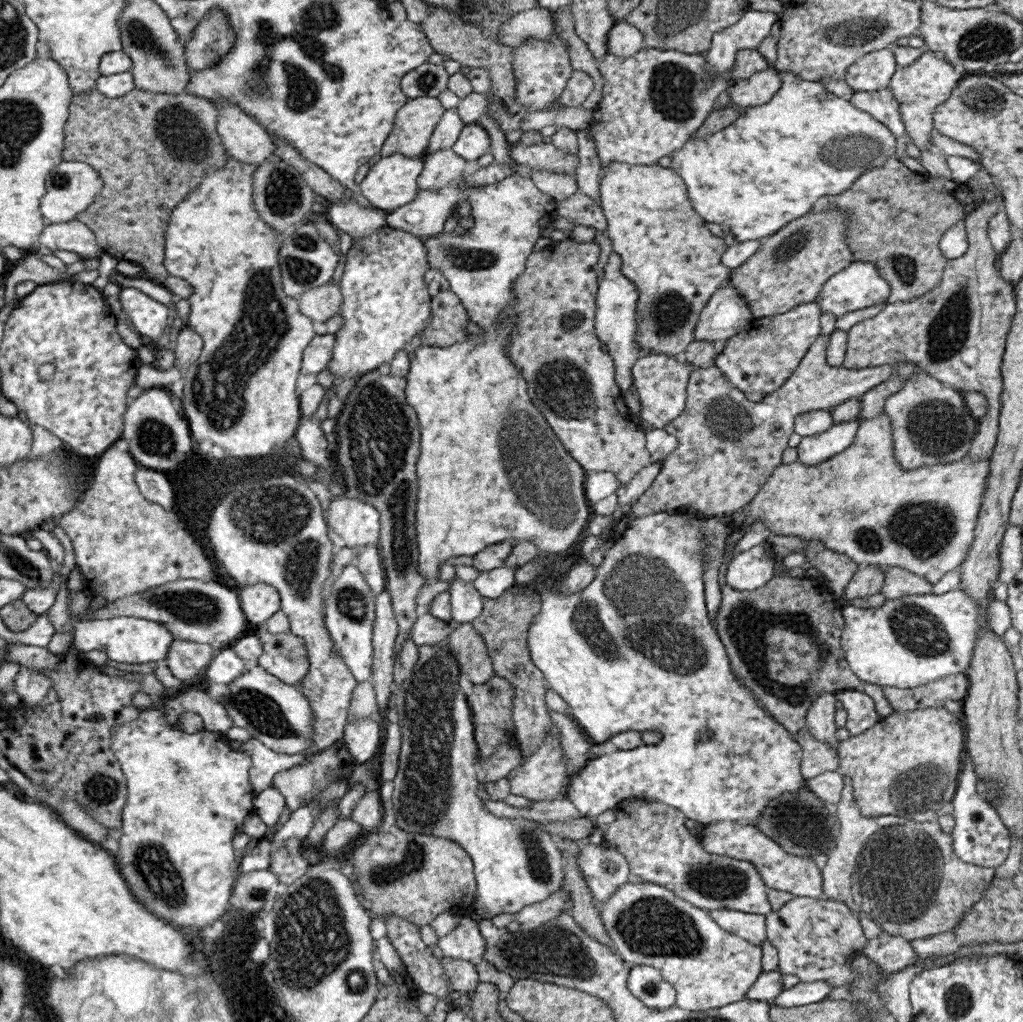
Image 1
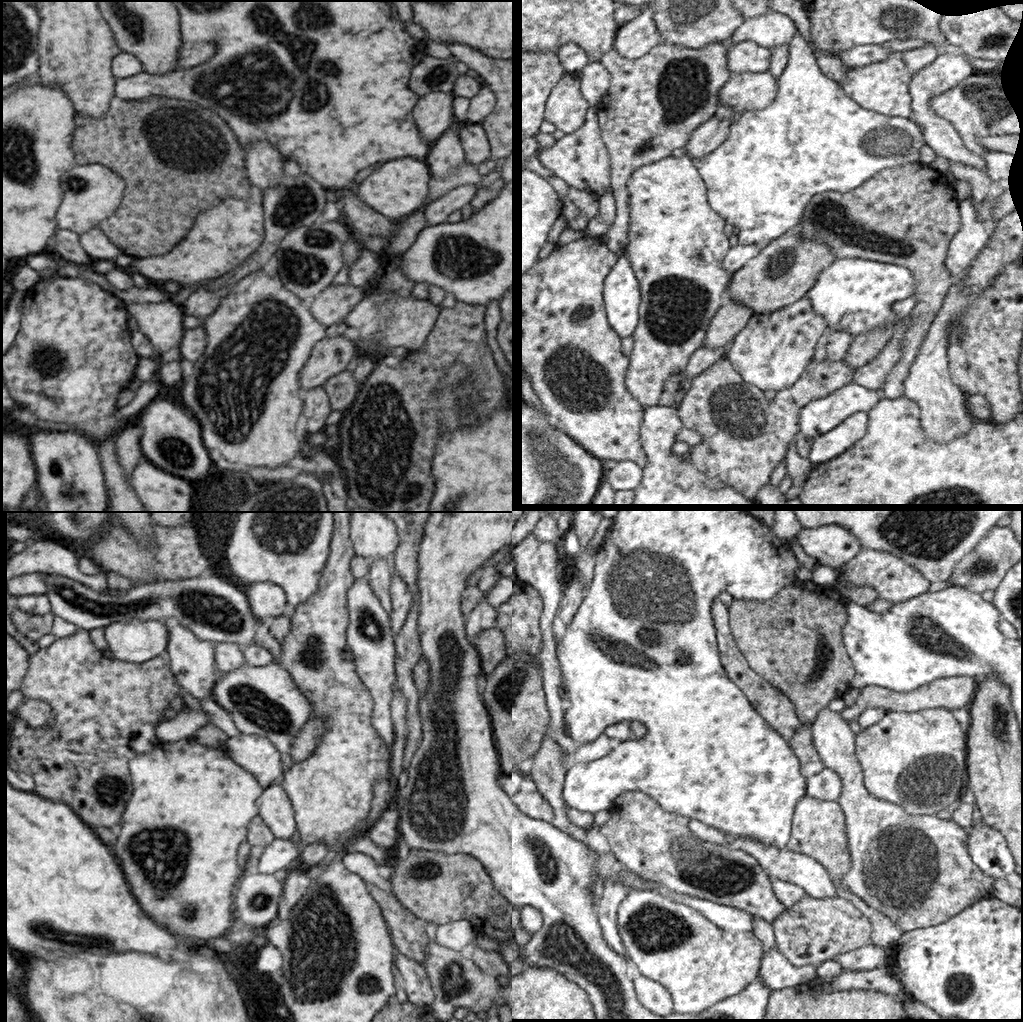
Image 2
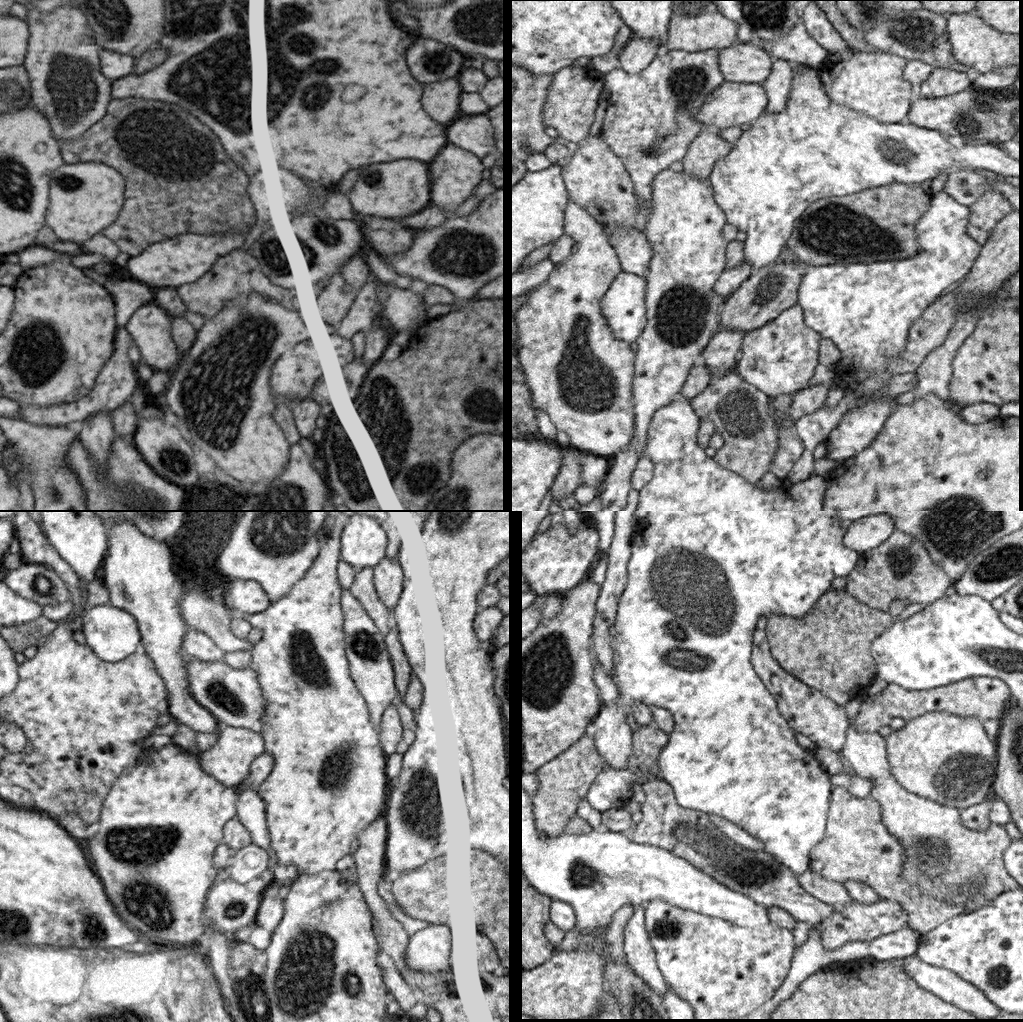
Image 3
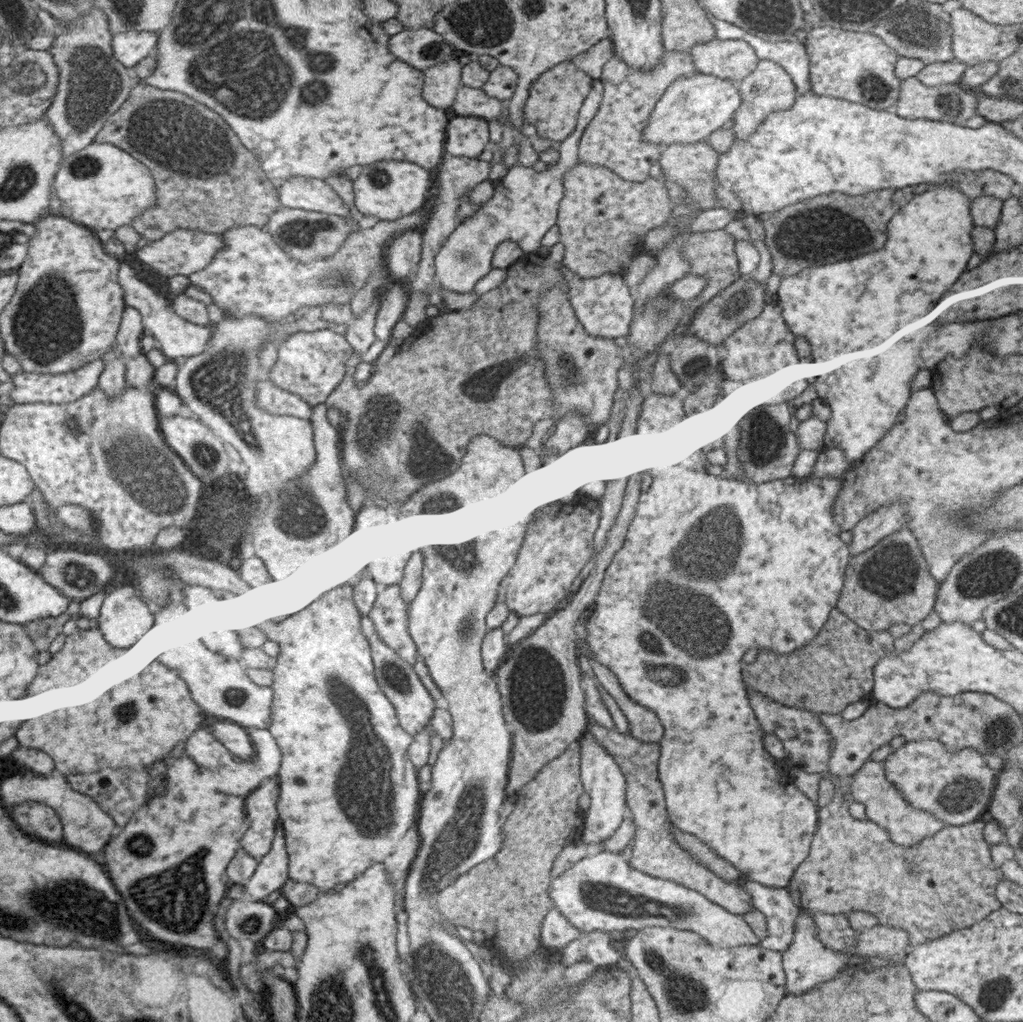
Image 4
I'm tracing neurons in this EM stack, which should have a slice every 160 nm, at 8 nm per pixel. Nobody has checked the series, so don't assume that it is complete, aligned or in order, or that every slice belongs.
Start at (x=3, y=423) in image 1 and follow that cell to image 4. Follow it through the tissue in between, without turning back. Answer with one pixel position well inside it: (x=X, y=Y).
(x=3, y=482)

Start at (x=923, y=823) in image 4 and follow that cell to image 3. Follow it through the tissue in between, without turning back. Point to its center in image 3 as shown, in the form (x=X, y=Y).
(x=970, y=856)

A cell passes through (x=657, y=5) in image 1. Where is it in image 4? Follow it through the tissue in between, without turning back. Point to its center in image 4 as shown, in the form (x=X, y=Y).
(x=683, y=23)

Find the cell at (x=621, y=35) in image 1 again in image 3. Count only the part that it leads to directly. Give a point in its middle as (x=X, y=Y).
(x=638, y=53)

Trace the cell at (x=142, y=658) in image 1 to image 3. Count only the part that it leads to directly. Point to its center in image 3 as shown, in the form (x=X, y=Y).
(x=114, y=636)

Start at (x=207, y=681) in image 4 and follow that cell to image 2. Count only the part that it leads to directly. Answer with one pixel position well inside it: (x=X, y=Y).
(x=266, y=702)

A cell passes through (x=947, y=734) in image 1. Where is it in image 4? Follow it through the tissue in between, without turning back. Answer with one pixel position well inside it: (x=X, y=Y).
(x=956, y=787)

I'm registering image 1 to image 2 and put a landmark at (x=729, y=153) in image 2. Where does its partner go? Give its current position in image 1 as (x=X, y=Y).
(x=719, y=160)

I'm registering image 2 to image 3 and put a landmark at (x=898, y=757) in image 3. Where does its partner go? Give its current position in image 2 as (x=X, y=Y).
(x=876, y=759)

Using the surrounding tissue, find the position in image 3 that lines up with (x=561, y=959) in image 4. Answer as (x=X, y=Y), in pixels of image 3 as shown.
(x=574, y=941)

